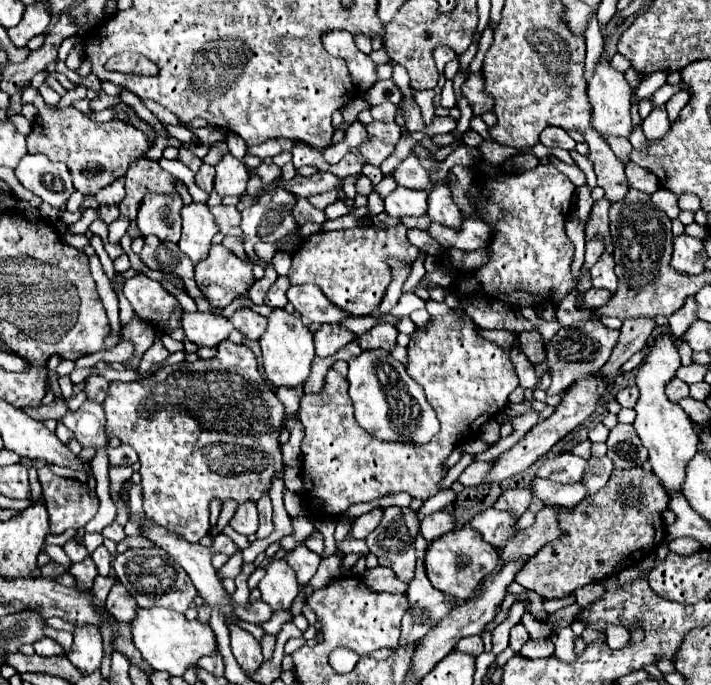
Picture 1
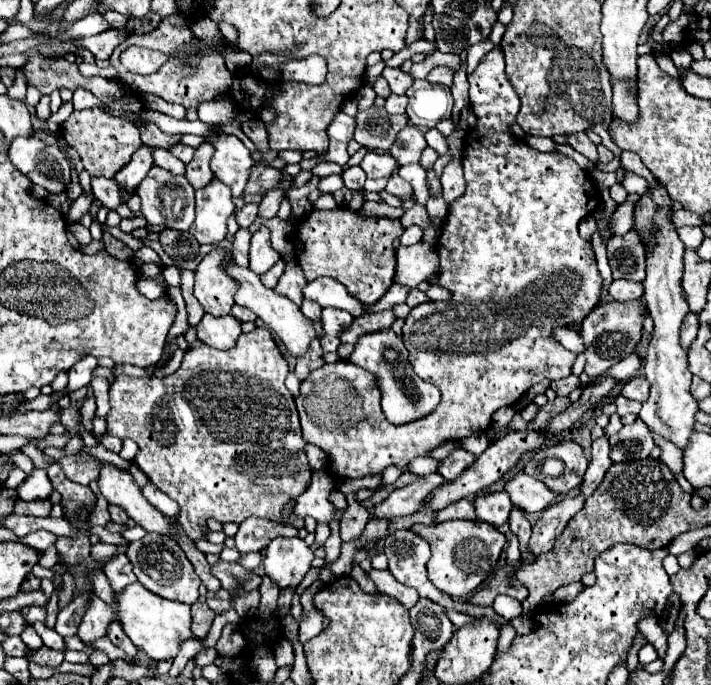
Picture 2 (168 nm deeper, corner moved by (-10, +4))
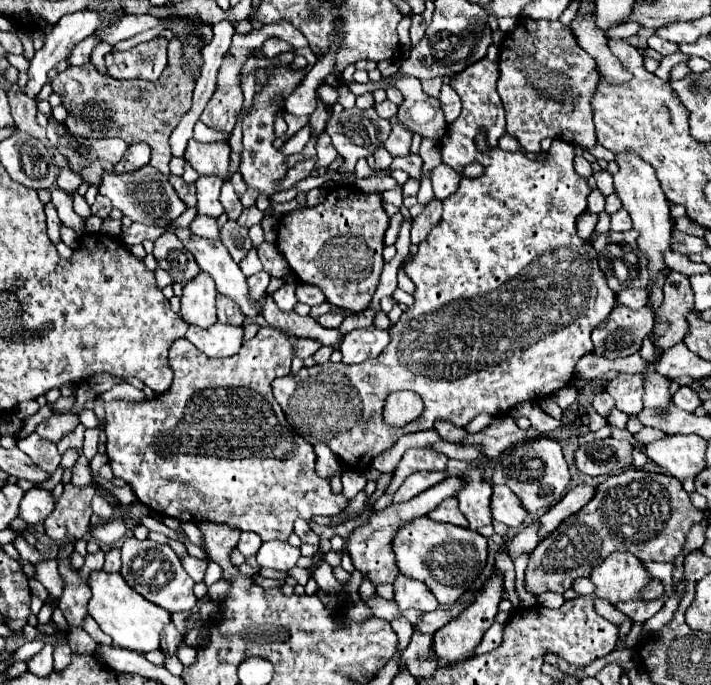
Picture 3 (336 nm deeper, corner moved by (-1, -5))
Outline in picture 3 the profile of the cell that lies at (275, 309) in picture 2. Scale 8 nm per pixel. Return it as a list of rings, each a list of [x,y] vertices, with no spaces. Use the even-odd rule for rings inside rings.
[[[193,235],[189,241],[183,241],[183,245],[187,251],[193,253],[201,271],[207,273],[215,281],[217,291],[231,297],[241,307],[245,317],[249,319],[261,317],[263,299],[259,303],[253,303],[249,299],[245,275],[241,273],[239,265],[231,259],[221,239],[205,239],[205,237]]]

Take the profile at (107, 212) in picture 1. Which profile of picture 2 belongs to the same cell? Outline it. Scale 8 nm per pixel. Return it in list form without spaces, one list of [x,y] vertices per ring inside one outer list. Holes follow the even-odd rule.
[[[92,178],[92,190],[94,190],[96,200],[100,200],[108,210],[116,210],[118,206],[124,204],[116,180],[108,180],[108,178]]]

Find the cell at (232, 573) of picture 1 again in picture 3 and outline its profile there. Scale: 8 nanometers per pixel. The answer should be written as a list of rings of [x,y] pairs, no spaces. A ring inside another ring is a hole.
[[[181,639],[179,645],[177,645],[177,659],[179,659],[185,667],[189,667],[189,665],[195,661],[195,655],[197,655],[197,651]]]

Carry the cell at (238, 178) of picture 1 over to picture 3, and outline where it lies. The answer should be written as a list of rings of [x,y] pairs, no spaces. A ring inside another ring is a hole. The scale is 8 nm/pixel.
[[[191,139],[185,149],[185,161],[199,175],[219,175],[227,181],[229,153],[231,153],[231,149],[229,149],[227,141],[199,143],[199,141]]]

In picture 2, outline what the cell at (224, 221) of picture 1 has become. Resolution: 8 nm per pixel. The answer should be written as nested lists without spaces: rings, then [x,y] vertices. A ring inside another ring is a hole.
[[[246,204],[244,208],[236,210],[236,222],[240,228],[250,228],[256,220],[256,212],[258,212],[258,204]]]

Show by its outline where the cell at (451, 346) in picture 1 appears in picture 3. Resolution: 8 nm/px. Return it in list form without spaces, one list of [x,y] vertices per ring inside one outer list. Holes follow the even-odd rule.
[[[485,59],[485,61],[477,61],[475,65],[471,65],[469,69],[465,69],[463,73],[451,77],[451,87],[457,91],[459,99],[461,99],[461,115],[447,125],[447,133],[441,139],[441,155],[443,155],[443,163],[447,163],[449,167],[453,167],[455,171],[463,171],[465,165],[469,163],[481,163],[485,167],[485,175],[479,179],[469,179],[469,177],[461,177],[459,189],[455,191],[455,195],[447,197],[447,201],[443,201],[443,217],[441,221],[429,231],[429,235],[419,243],[419,251],[413,257],[411,263],[405,265],[407,275],[413,279],[415,283],[415,301],[413,305],[401,315],[401,319],[389,329],[391,335],[391,343],[387,345],[387,349],[383,349],[383,353],[379,353],[379,357],[375,359],[367,359],[359,365],[345,365],[345,363],[323,363],[323,365],[313,365],[313,367],[303,367],[299,373],[289,373],[283,375],[279,379],[273,381],[273,395],[277,399],[277,403],[281,405],[287,421],[291,423],[291,427],[311,445],[317,443],[325,443],[329,445],[329,449],[345,463],[345,467],[349,469],[365,469],[373,457],[377,457],[379,453],[387,451],[393,447],[393,443],[405,435],[405,433],[415,433],[415,431],[427,431],[433,429],[433,423],[437,419],[447,419],[459,427],[467,425],[467,421],[471,421],[473,417],[477,417],[479,413],[487,413],[487,415],[501,415],[501,413],[509,413],[517,403],[523,401],[537,401],[543,397],[549,397],[551,393],[557,393],[559,389],[563,389],[565,385],[569,385],[575,377],[575,365],[583,355],[589,355],[593,351],[593,343],[591,343],[591,331],[607,319],[607,315],[613,311],[613,307],[617,305],[615,301],[615,291],[607,285],[607,279],[603,277],[603,271],[599,269],[599,261],[597,261],[597,253],[591,245],[591,241],[583,241],[577,235],[577,217],[581,213],[587,211],[587,197],[591,193],[591,187],[587,185],[587,179],[577,175],[575,167],[573,167],[573,157],[575,157],[575,147],[567,141],[559,141],[555,139],[551,143],[551,149],[547,151],[545,161],[529,161],[525,157],[525,153],[521,151],[503,151],[499,149],[499,137],[505,133],[505,109],[501,103],[501,97],[497,93],[497,77],[499,77],[499,65]],[[485,127],[487,129],[487,141],[491,151],[487,153],[479,153],[475,147],[475,135],[479,133],[479,129]],[[401,389],[409,389],[421,395],[423,399],[423,413],[403,425],[403,427],[395,427],[395,425],[387,425],[383,421],[383,405],[385,399],[389,397],[389,393],[393,391],[401,391]]]

